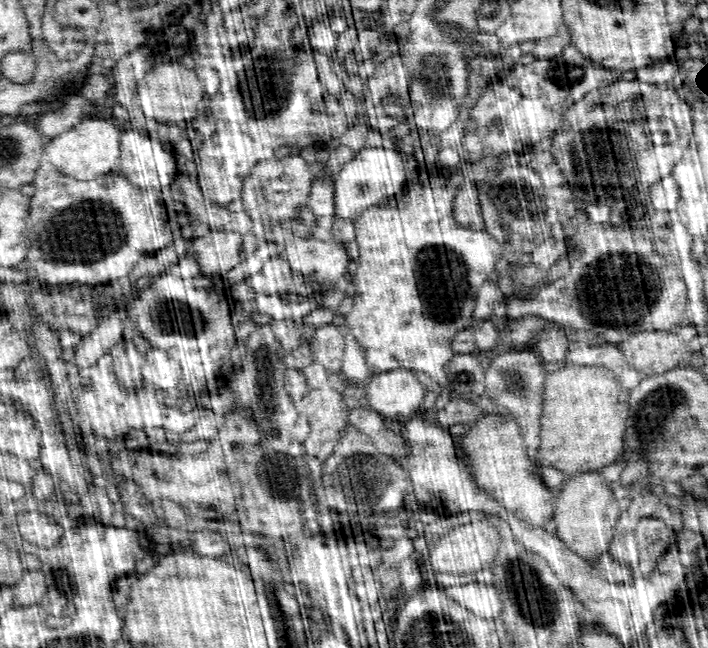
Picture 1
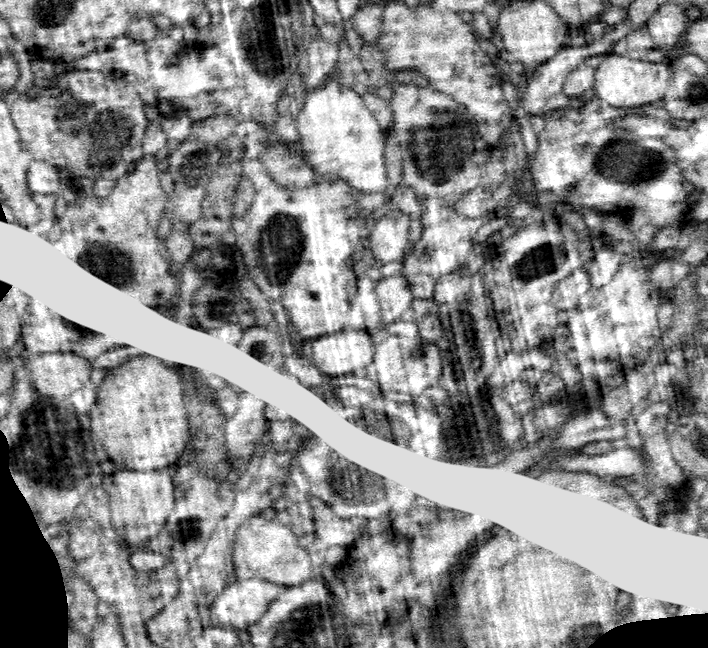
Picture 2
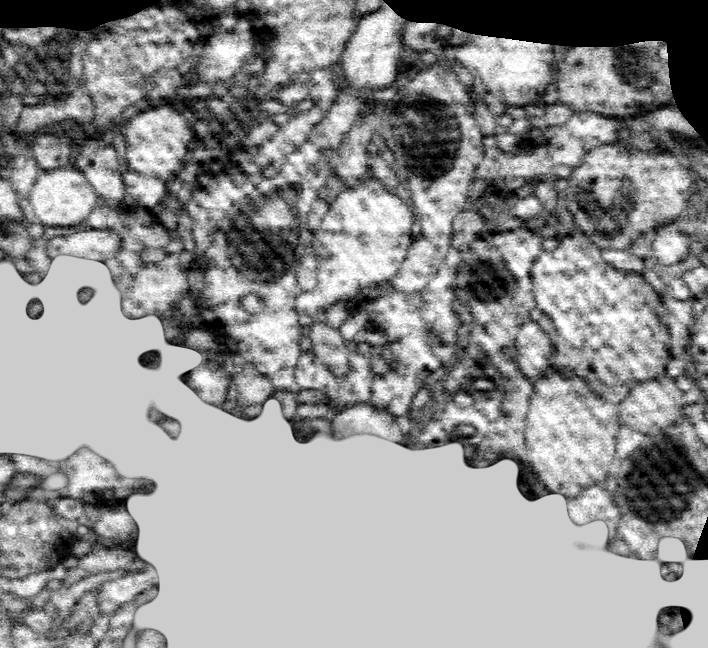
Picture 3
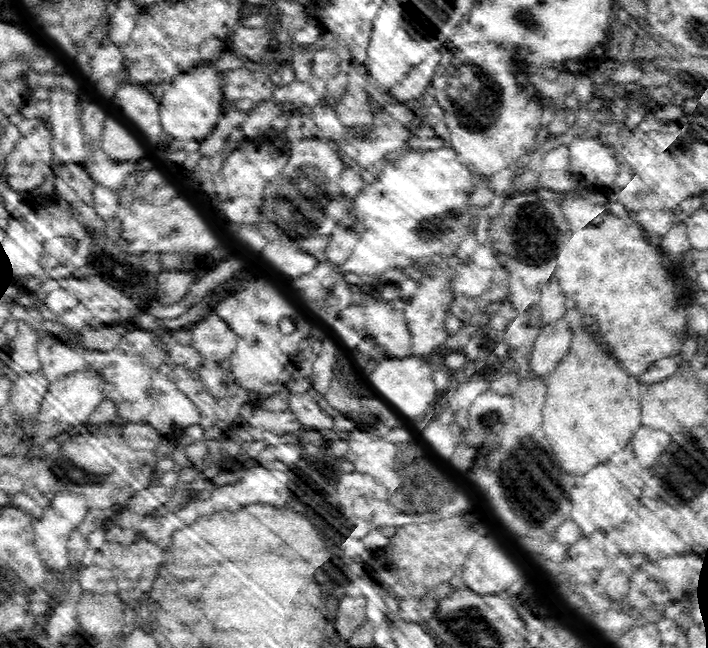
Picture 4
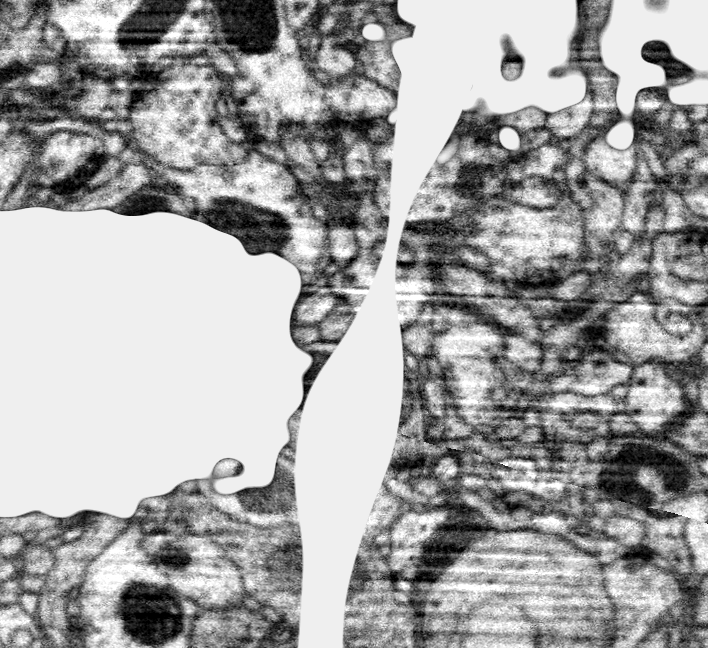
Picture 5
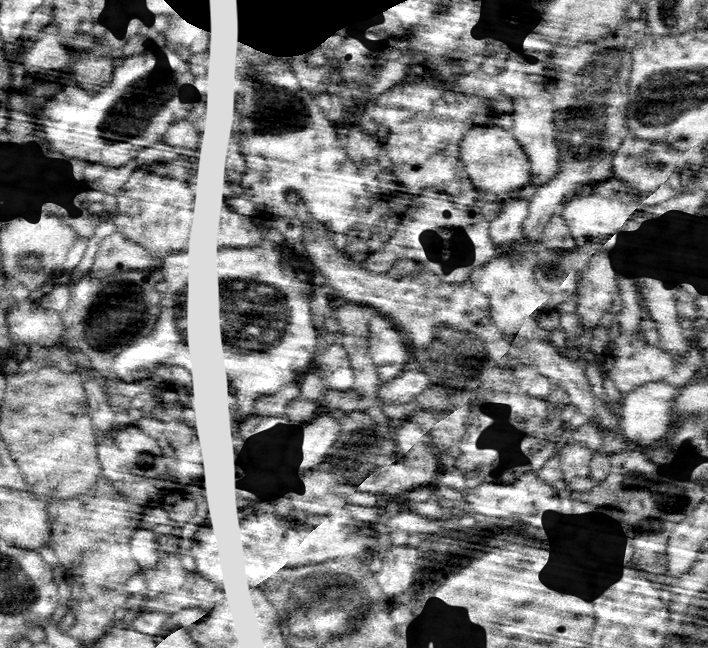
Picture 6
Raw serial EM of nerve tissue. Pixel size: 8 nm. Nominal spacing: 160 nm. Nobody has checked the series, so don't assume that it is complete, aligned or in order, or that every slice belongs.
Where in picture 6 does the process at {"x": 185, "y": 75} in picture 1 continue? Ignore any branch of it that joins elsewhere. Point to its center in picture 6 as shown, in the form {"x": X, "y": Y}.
{"x": 495, "y": 161}

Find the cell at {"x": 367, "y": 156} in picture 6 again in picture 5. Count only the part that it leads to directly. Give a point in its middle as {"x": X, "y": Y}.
{"x": 336, "y": 63}

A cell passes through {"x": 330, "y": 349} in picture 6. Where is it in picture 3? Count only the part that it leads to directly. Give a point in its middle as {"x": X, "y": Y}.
{"x": 310, "y": 375}

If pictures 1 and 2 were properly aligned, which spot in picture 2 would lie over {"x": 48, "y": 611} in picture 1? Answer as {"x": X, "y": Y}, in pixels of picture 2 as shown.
{"x": 706, "y": 523}

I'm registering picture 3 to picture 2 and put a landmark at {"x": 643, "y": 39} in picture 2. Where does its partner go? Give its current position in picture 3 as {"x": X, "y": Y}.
{"x": 45, "y": 157}

